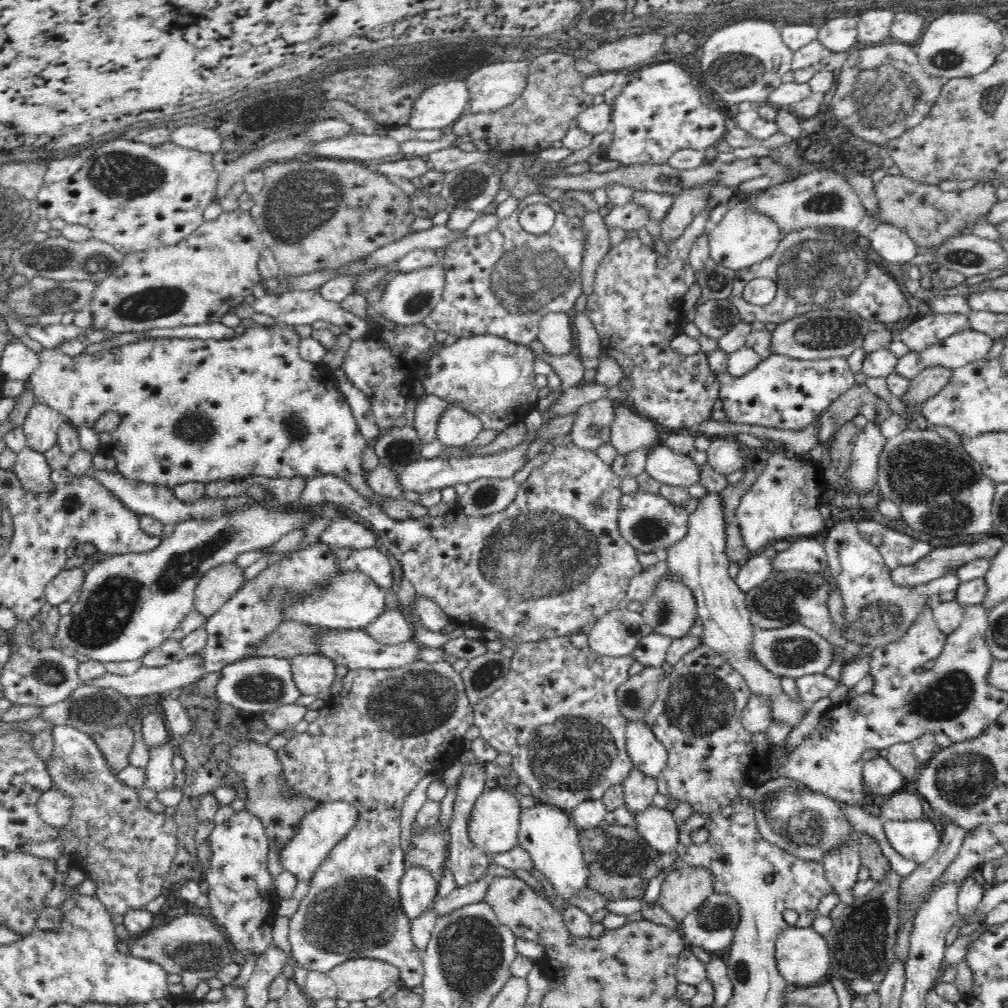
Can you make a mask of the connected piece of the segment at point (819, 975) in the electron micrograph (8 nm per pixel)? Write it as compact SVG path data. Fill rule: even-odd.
M792 926L782 932L775 944L775 957L779 974L785 978L790 987L818 986L832 974L827 940L811 926L808 928Z

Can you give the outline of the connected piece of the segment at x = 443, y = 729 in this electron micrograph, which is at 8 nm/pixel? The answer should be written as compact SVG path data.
M416 661L403 667L395 669L368 670L358 669L349 670L343 678L342 690L335 695L330 696L330 700L322 706L320 716L312 722L302 734L295 734L287 742L286 746L276 751L278 762L284 768L282 772L282 781L288 787L288 791L294 795L294 798L310 799L316 802L329 803L336 801L346 801L358 809L358 820L348 831L348 834L338 842L338 846L328 854L328 858L322 862L309 882L309 889L300 901L297 911L292 918L289 918L289 941L291 954L296 963L308 971L330 972L341 962L355 958L374 958L389 962L400 969L401 982L406 987L420 987L423 981L423 962L422 954L416 950L411 935L410 917L404 913L400 906L399 888L402 877L406 872L405 853L400 845L400 810L406 796L408 796L424 777L445 773L445 771L455 761L459 761L460 756L466 752L464 744L464 735L467 730L474 725L473 707L470 705L470 699L466 695L466 686L460 672L456 670L453 664L447 661L436 661L429 663L426 661Z

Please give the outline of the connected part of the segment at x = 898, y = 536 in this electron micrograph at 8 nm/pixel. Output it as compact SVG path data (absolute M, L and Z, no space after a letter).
M862 520L857 524L857 529L864 540L879 550L884 565L890 570L918 562L934 548L926 537L916 540L873 520Z

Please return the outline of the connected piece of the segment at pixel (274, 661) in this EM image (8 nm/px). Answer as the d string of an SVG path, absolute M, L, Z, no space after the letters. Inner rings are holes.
M248 657L221 670L220 680L216 685L216 697L220 702L231 704L234 709L250 712L269 712L284 704L294 704L301 692L295 685L291 671L291 659L267 657Z

